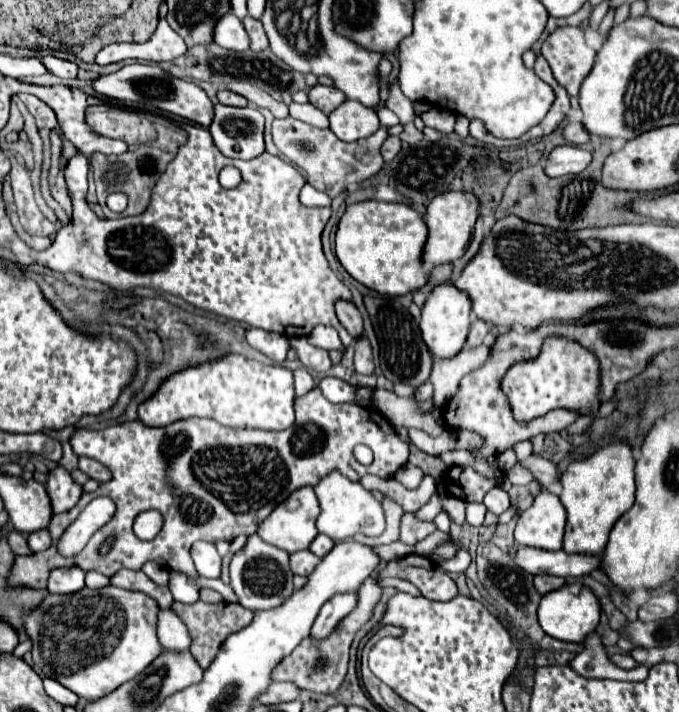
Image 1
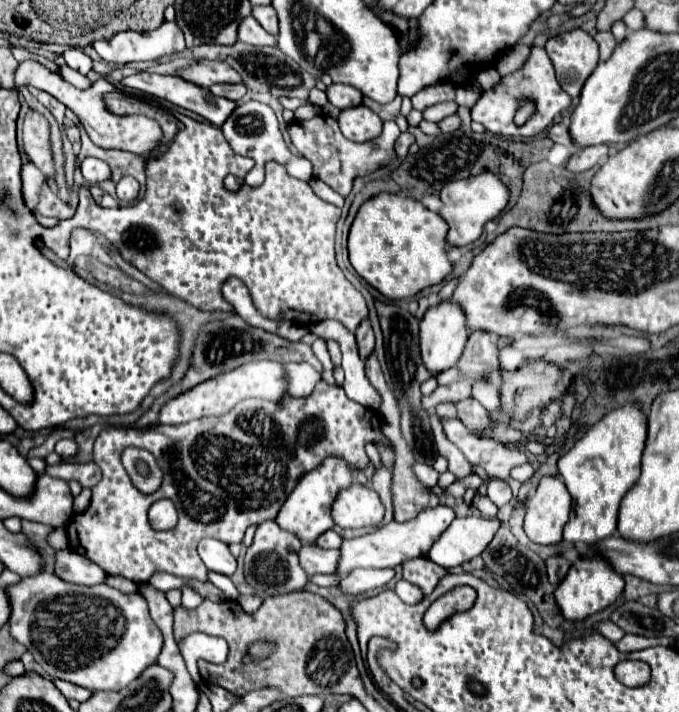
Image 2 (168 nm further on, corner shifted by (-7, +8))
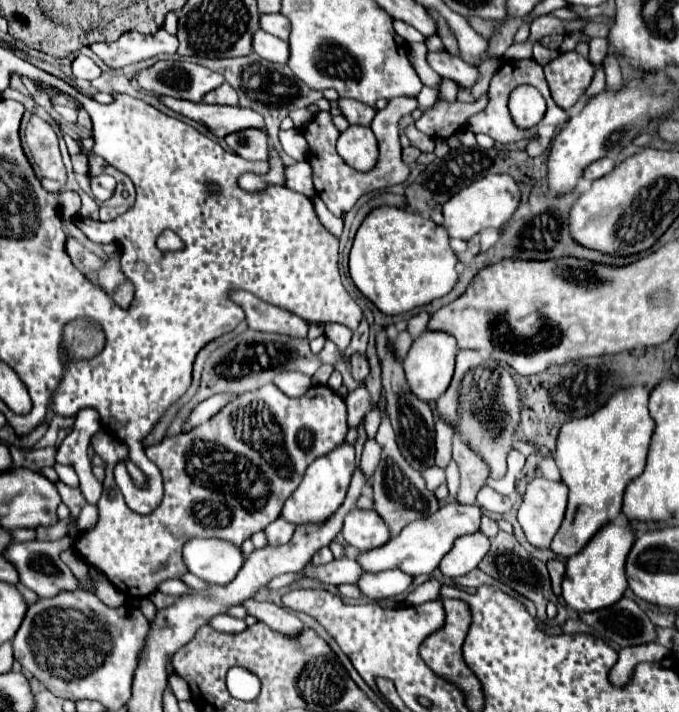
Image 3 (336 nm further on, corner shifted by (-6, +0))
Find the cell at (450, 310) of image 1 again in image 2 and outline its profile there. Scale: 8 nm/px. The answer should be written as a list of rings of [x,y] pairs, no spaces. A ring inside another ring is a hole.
[[[450,301],[430,307],[420,321],[420,355],[424,357],[424,367],[428,367],[428,371],[432,371],[434,377],[440,371],[446,371],[448,367],[454,367],[464,351],[466,339],[468,339],[468,329],[466,329],[464,311],[460,307],[452,305]]]

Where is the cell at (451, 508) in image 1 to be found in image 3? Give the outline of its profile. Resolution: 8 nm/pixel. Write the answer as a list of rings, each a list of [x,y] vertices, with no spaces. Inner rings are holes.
[[[459,433],[453,435],[453,459],[457,461],[461,471],[461,487],[457,501],[463,505],[475,503],[477,491],[483,487],[485,479],[489,477],[489,465]]]

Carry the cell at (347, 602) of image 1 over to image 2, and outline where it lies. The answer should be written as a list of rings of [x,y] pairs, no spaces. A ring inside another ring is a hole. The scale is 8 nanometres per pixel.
[[[356,569],[342,579],[340,589],[348,595],[360,595],[370,589],[384,587],[386,583],[390,583],[392,577],[394,569]]]

